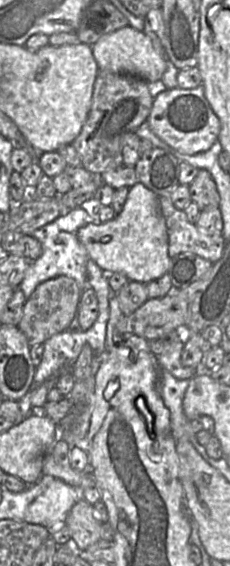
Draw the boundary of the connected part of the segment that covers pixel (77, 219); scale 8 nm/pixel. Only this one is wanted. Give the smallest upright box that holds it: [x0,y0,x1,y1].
[19,208,93,299]

